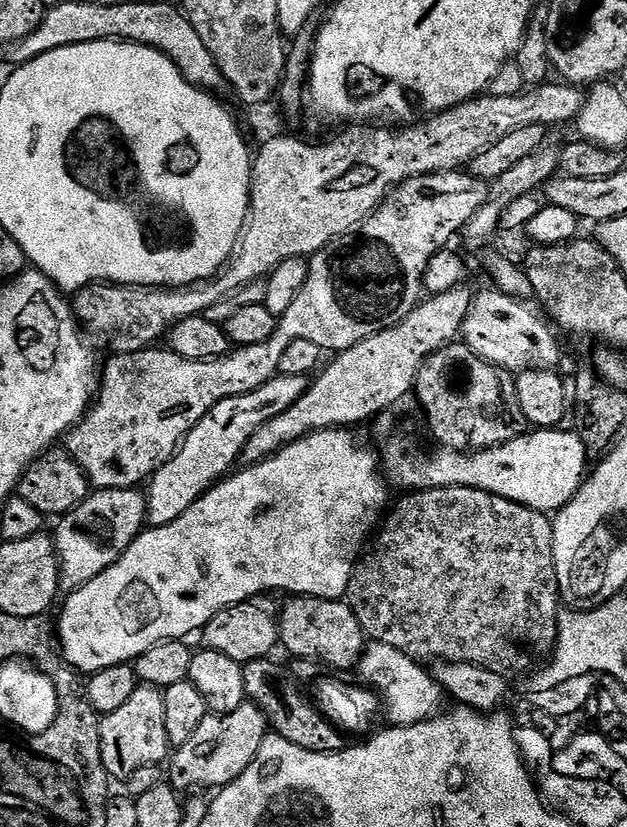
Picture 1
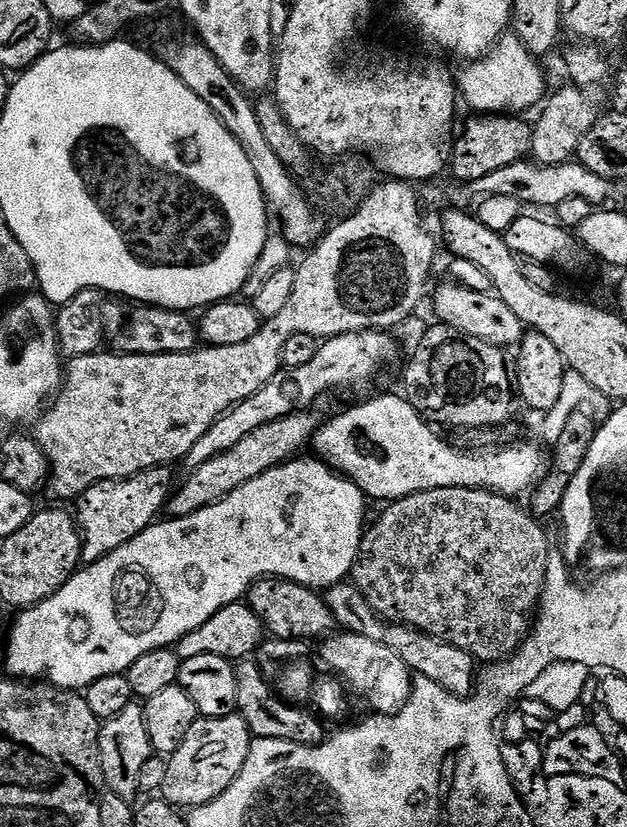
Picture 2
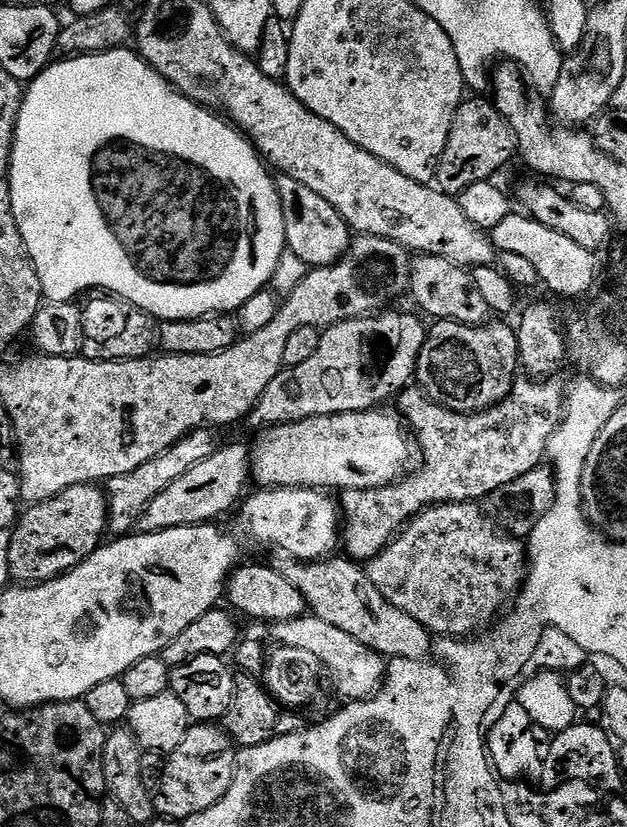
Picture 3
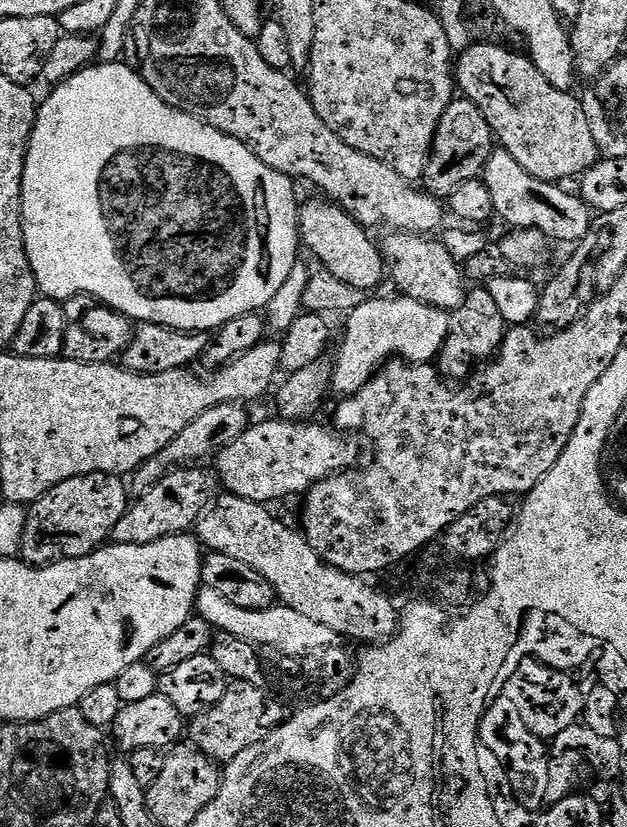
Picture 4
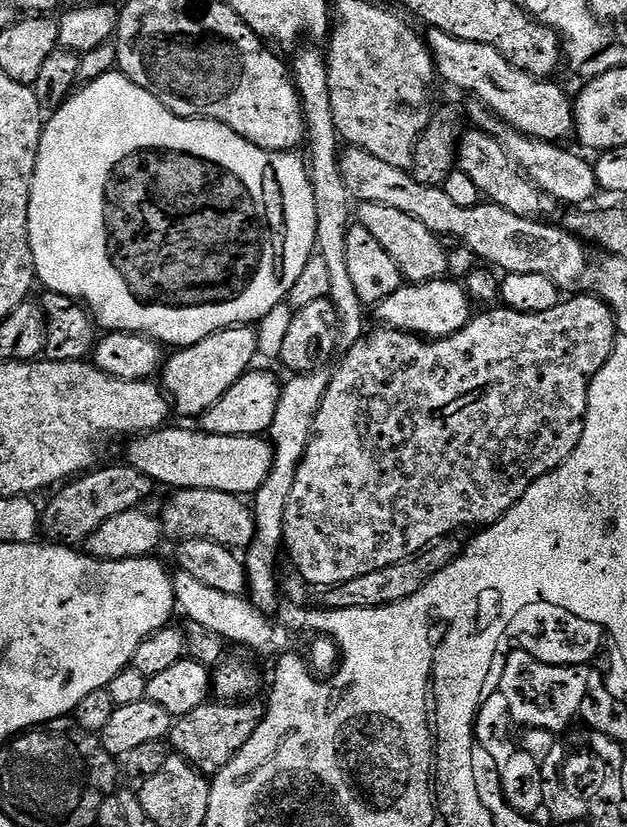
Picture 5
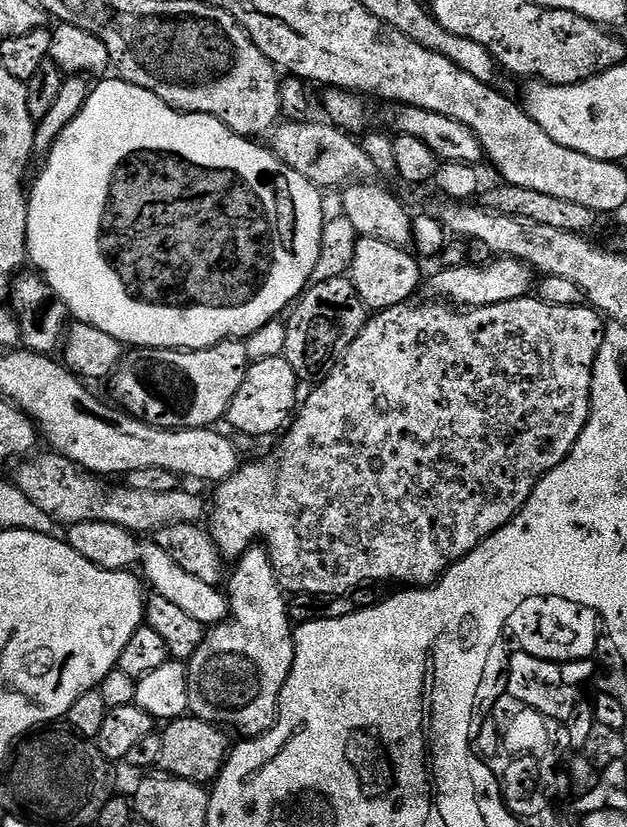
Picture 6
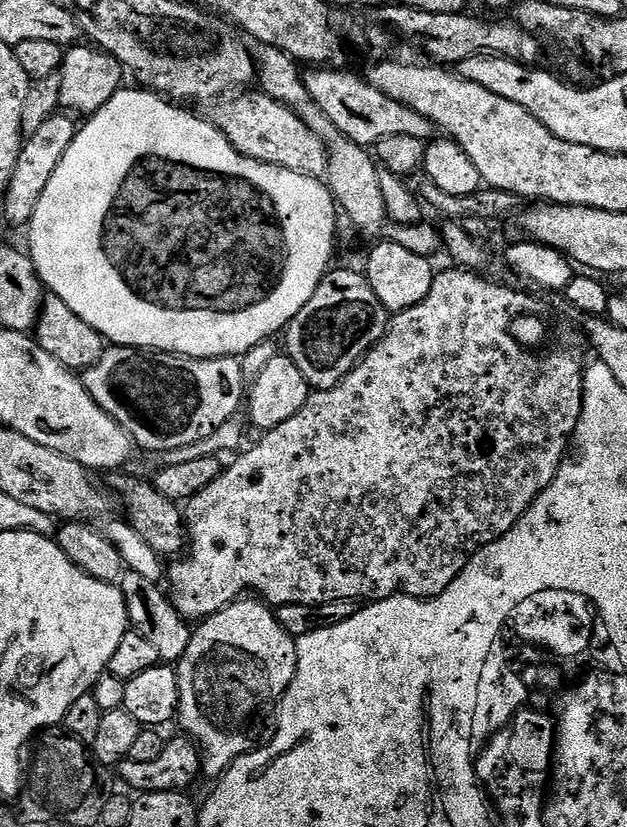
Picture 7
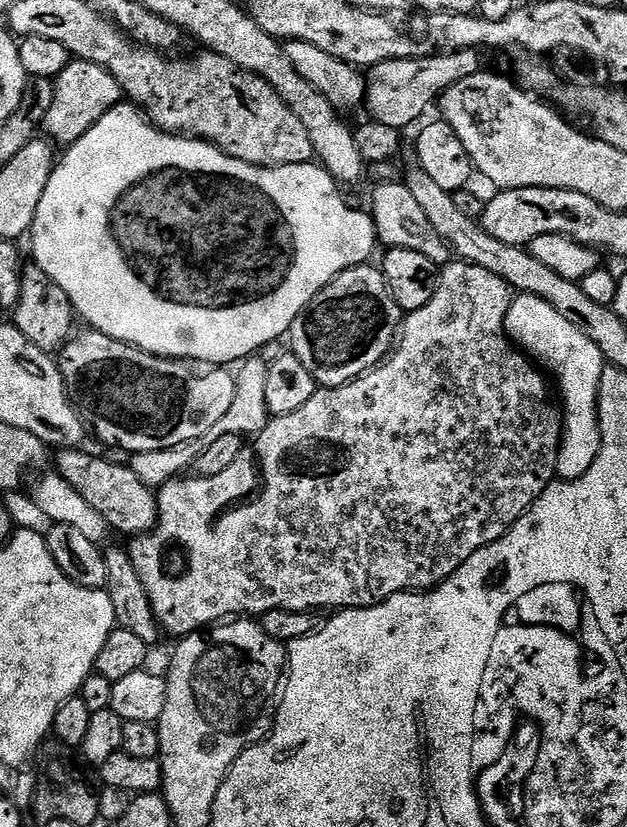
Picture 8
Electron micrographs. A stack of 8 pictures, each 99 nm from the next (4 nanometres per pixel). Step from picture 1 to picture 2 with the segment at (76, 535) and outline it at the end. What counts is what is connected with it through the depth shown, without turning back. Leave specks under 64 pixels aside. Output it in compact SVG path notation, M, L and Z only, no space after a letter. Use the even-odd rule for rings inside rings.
M165 466L142 470L124 480L103 480L80 495L74 504L74 515L80 526L82 560L85 565L106 558L106 554L118 550L118 546L126 546L126 542L138 538L142 530L157 523L158 517L172 499L172 471L171 467Z

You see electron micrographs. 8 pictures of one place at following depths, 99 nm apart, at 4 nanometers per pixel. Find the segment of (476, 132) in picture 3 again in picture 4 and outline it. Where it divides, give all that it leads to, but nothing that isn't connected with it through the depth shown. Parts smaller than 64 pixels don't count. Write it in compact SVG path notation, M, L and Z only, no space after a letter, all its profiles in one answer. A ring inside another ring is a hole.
M453 102L442 114L432 139L432 149L428 154L422 187L425 192L444 202L462 182L475 180L481 175L494 150L494 137L490 130L490 122L486 122L486 114L478 110L478 106L467 102Z

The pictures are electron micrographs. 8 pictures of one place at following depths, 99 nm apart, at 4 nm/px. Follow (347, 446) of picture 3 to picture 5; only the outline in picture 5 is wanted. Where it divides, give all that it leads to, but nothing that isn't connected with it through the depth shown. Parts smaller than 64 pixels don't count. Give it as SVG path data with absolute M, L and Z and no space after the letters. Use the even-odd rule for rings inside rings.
M165 426L155 432L146 432L142 436L129 439L126 462L134 470L142 470L157 485L165 484L168 490L201 488L202 490L222 490L241 498L255 494L266 482L272 465L272 445L264 436L215 436L199 430L191 432L188 428Z

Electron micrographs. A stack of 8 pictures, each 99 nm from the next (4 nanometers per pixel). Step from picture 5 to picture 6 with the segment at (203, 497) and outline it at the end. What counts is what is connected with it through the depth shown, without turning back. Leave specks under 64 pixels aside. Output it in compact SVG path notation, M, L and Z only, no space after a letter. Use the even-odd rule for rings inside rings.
M51 450L45 451L45 456L41 454L33 455L31 458L25 459L19 465L20 468L14 477L14 483L18 490L22 490L22 494L26 494L26 498L30 498L30 502L34 502L34 506L38 506L38 510L46 510L46 514L52 517L52 523L56 526L67 526L69 524L77 524L78 522L90 522L97 520L98 522L114 522L114 526L122 526L127 532L135 532L143 534L155 534L161 532L166 526L174 526L175 524L200 524L203 516L206 516L206 500L200 496L195 496L192 492L183 492L177 490L170 494L146 494L146 490L134 490L127 486L115 488L115 483L105 482L103 479L97 478L95 475L89 474L58 452Z

